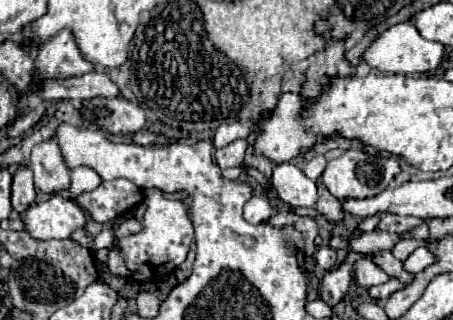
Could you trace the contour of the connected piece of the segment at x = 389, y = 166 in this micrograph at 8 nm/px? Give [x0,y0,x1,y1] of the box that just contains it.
[321,149,399,201]

